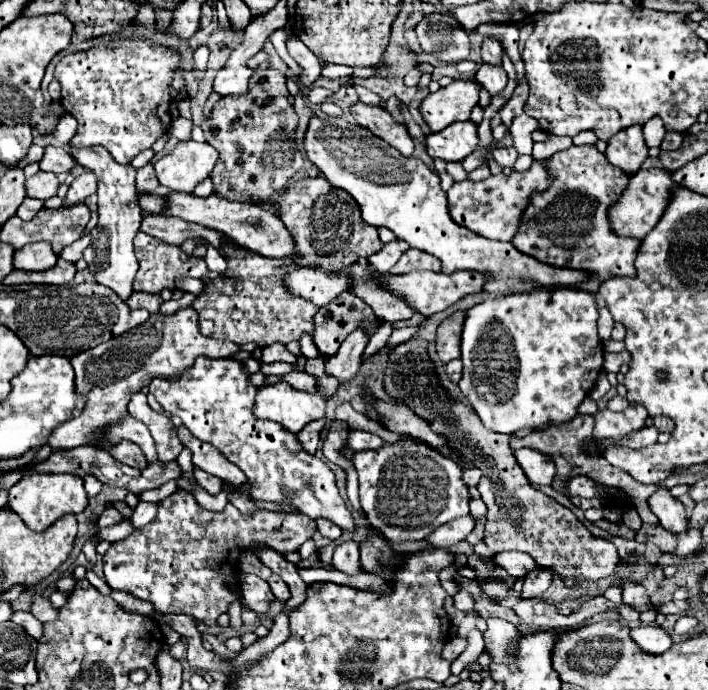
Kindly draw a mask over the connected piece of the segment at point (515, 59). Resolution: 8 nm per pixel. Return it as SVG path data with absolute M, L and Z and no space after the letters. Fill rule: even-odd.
M481 24L481 28L477 28L477 32L487 36L487 38L495 38L503 46L507 56L515 64L515 70L517 70L519 80L521 80L525 74L525 68L523 68L523 60L521 60L519 48L517 48L519 28L515 24Z

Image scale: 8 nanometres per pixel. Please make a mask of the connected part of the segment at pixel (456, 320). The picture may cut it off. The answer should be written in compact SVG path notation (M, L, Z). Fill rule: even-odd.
M455 312L437 330L437 352L441 362L449 362L461 356L461 332L467 312Z

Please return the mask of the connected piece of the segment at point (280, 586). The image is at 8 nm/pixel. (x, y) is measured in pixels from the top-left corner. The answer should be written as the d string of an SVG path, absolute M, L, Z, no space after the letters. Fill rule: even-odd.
M271 574L271 578L269 578L267 582L269 582L269 586L271 586L271 590L273 590L273 594L275 594L275 598L277 598L279 602L287 602L287 600L291 598L291 594L289 594L289 586L283 582L281 576Z

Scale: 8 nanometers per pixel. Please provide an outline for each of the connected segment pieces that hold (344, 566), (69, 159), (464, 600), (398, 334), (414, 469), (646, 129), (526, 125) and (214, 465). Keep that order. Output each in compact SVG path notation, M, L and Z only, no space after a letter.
M345 542L337 546L333 554L333 568L339 572L345 572L349 576L355 576L361 572L361 560L359 560L359 548L355 542Z
M55 146L45 148L45 156L41 160L41 170L53 172L53 174L63 174L63 172L71 172L75 166L77 166L77 160L73 156L69 156L69 152L65 148L55 148Z
M459 590L459 594L453 598L453 602L455 602L455 608L463 610L463 612L471 612L473 606L475 606L475 600L467 592L463 592L463 590Z
M423 323L419 324L418 326L410 326L410 327L405 327L402 329L394 329L385 346L386 347L393 347L393 346L398 345L400 343L406 342L407 340L412 338L412 336L417 332L419 326L422 326L422 325L423 325Z
M383 444L379 450L357 452L353 464L359 474L361 508L371 526L391 542L423 540L435 528L469 514L469 492L461 480L461 468L427 446Z
M649 120L649 124L643 126L643 138L647 148L659 146L665 136L665 128L661 128L661 120Z
M521 114L513 120L511 124L511 134L513 134L513 140L515 140L515 148L519 154L531 154L531 148L533 148L533 140L531 140L531 134L539 128L537 120L527 116L527 114Z
M179 426L179 440L183 442L183 446L191 448L193 452L193 464L205 472L213 472L213 474L227 474L233 470L233 466L213 448L209 446L209 442L203 442L199 438L195 438L185 426Z

